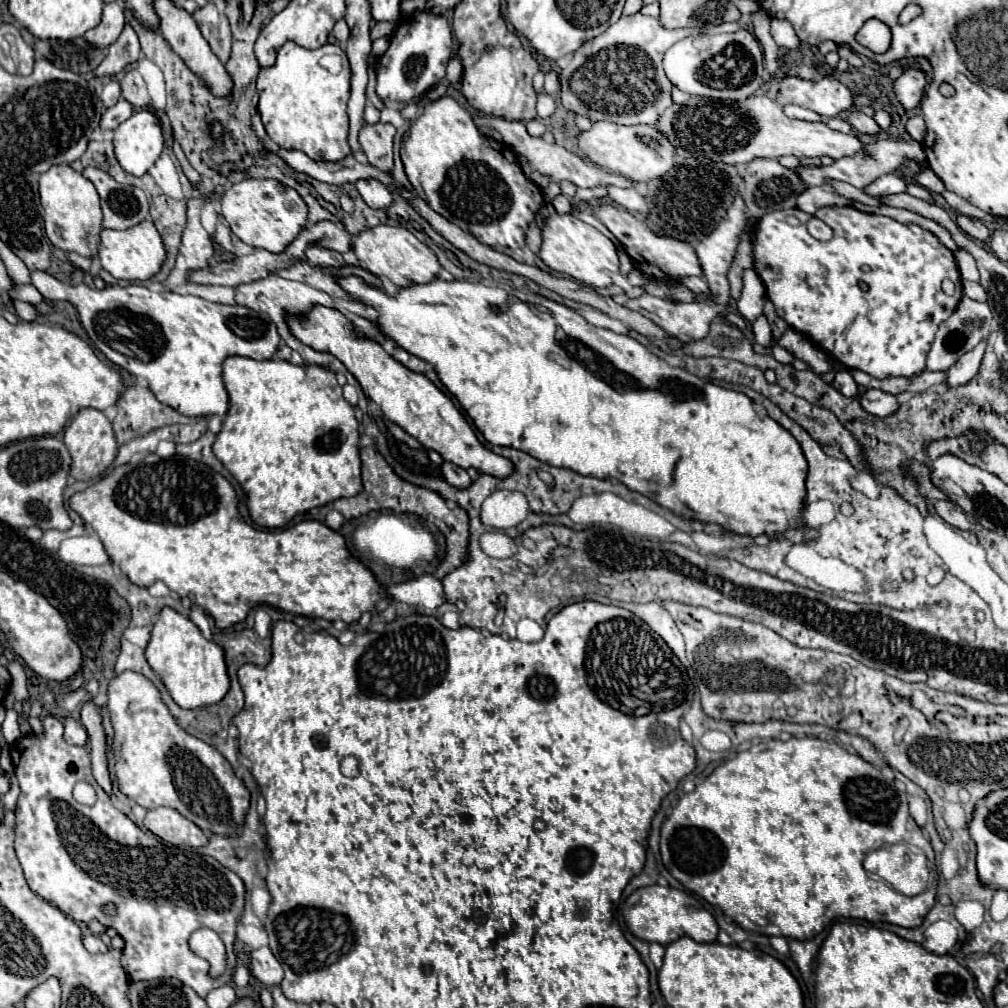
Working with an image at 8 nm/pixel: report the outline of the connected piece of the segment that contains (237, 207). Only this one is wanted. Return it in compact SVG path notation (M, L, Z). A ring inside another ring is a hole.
M247 178L233 184L221 196L221 214L227 220L231 232L245 244L279 254L285 250L307 224L307 204L297 190L283 186L277 180Z

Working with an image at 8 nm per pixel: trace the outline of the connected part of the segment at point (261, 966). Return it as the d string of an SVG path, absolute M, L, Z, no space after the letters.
M263 946L259 950L251 952L251 974L265 986L277 986L283 980L283 968L269 950L269 946Z

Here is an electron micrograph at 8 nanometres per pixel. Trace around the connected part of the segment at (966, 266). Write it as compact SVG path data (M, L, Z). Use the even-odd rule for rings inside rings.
M957 250L955 252L955 260L961 272L963 280L971 280L971 282L979 282L979 272L977 272L977 264L973 260L971 254L965 254L965 250Z

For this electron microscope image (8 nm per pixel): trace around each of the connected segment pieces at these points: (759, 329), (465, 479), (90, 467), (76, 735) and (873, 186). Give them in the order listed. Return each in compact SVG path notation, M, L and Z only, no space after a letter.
M765 316L757 318L757 320L751 324L751 328L753 328L753 334L755 334L755 342L761 344L763 348L769 348L772 342L772 335L767 318L765 318Z
M443 462L441 470L443 470L445 480L455 488L463 490L463 488L469 488L471 482L473 482L473 478L471 478L471 474L467 470L463 470L463 468L459 468L459 466L451 464L451 462Z
M83 408L69 420L63 442L71 454L69 476L75 480L91 480L91 478L103 474L103 470L113 464L113 458L117 454L117 442L113 438L111 422L107 420L107 416L103 412L93 410L93 408Z
M67 716L65 722L63 722L63 726L65 726L63 738L69 744L75 744L75 746L85 746L87 744L87 730L85 730L85 726L81 722L77 722L71 716Z
M885 174L869 184L869 196L873 196L873 198L885 198L885 196L899 194L905 190L907 190L905 182L901 178L897 178L895 174Z

